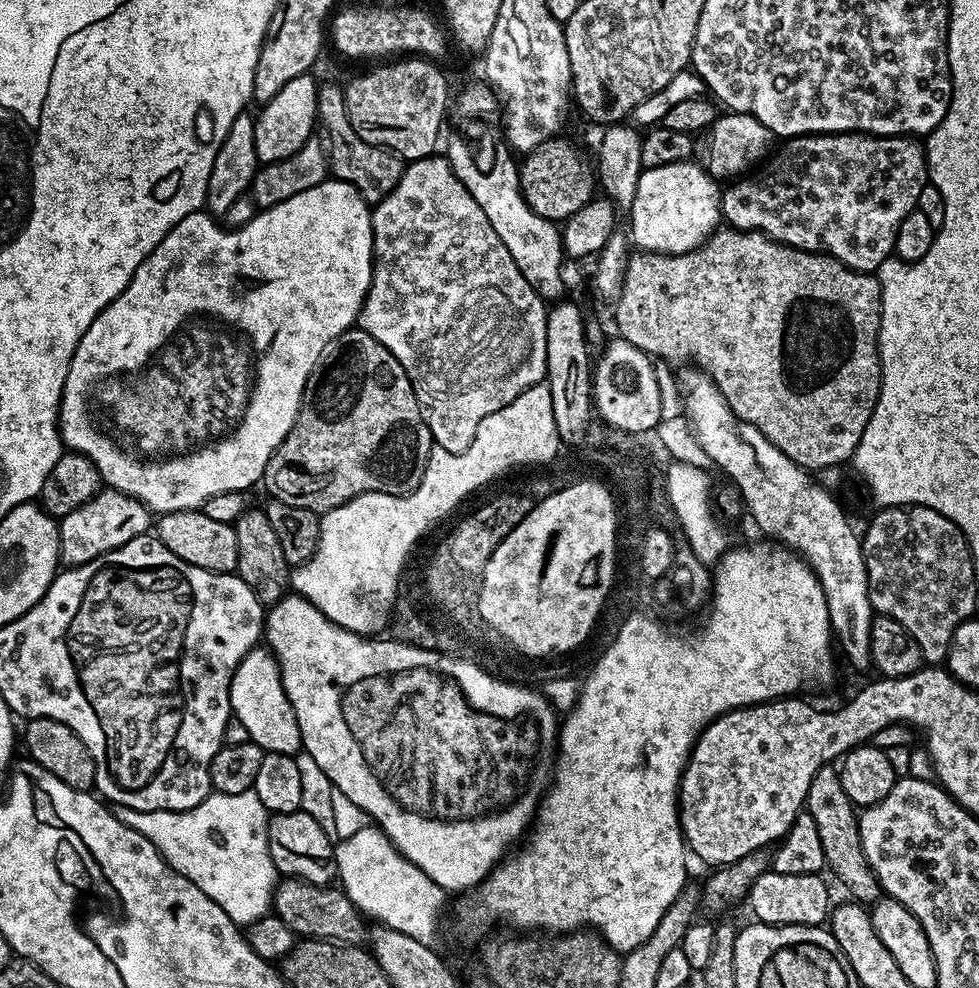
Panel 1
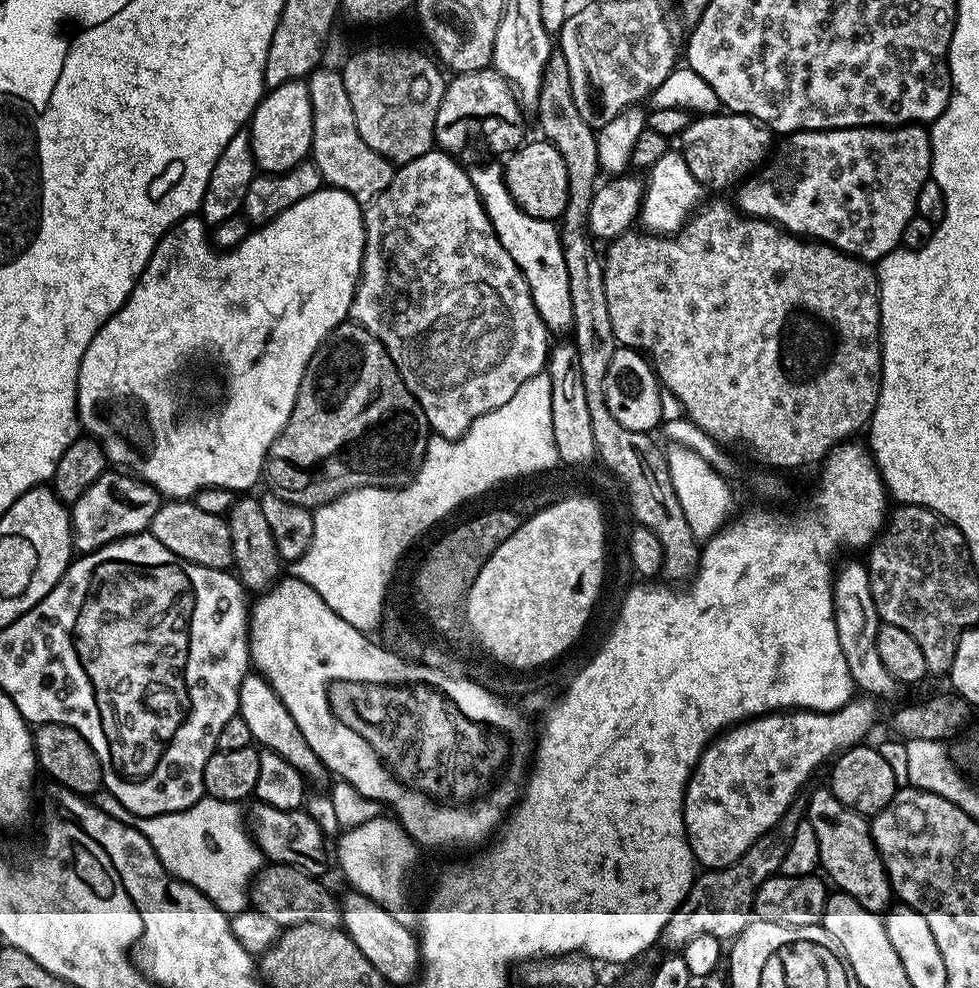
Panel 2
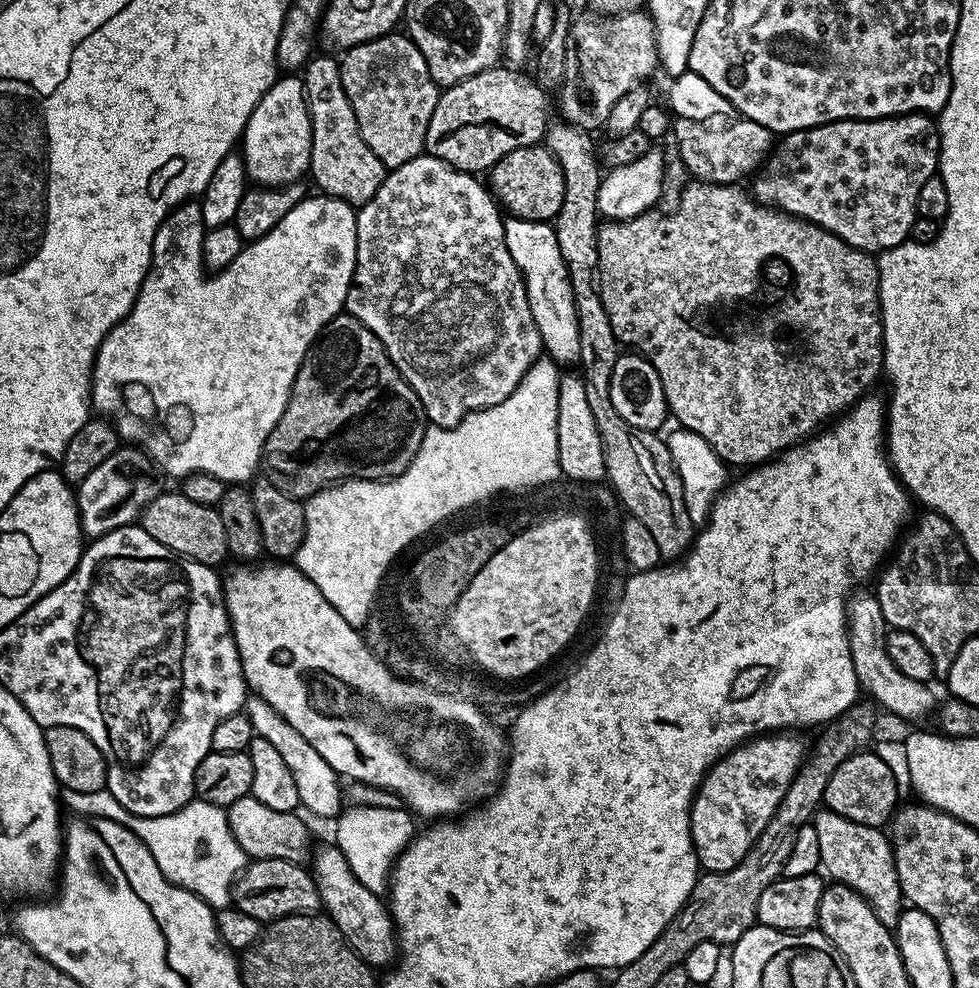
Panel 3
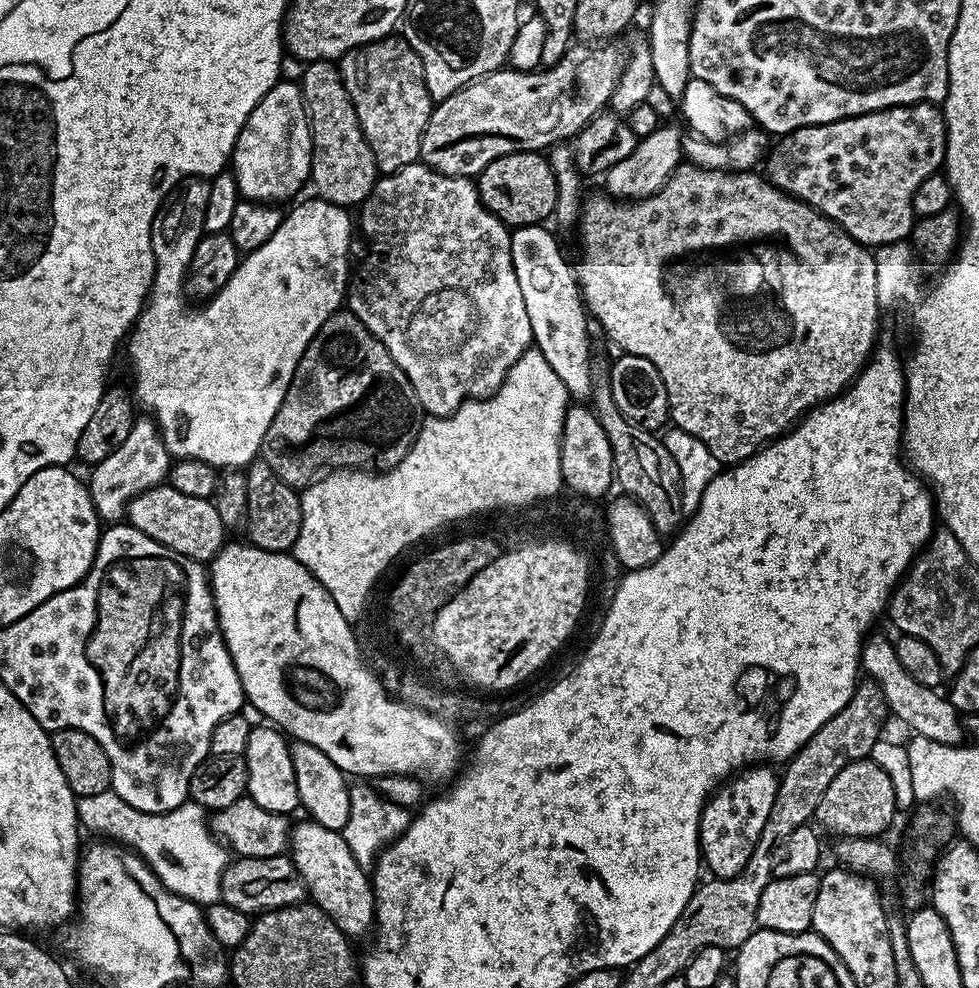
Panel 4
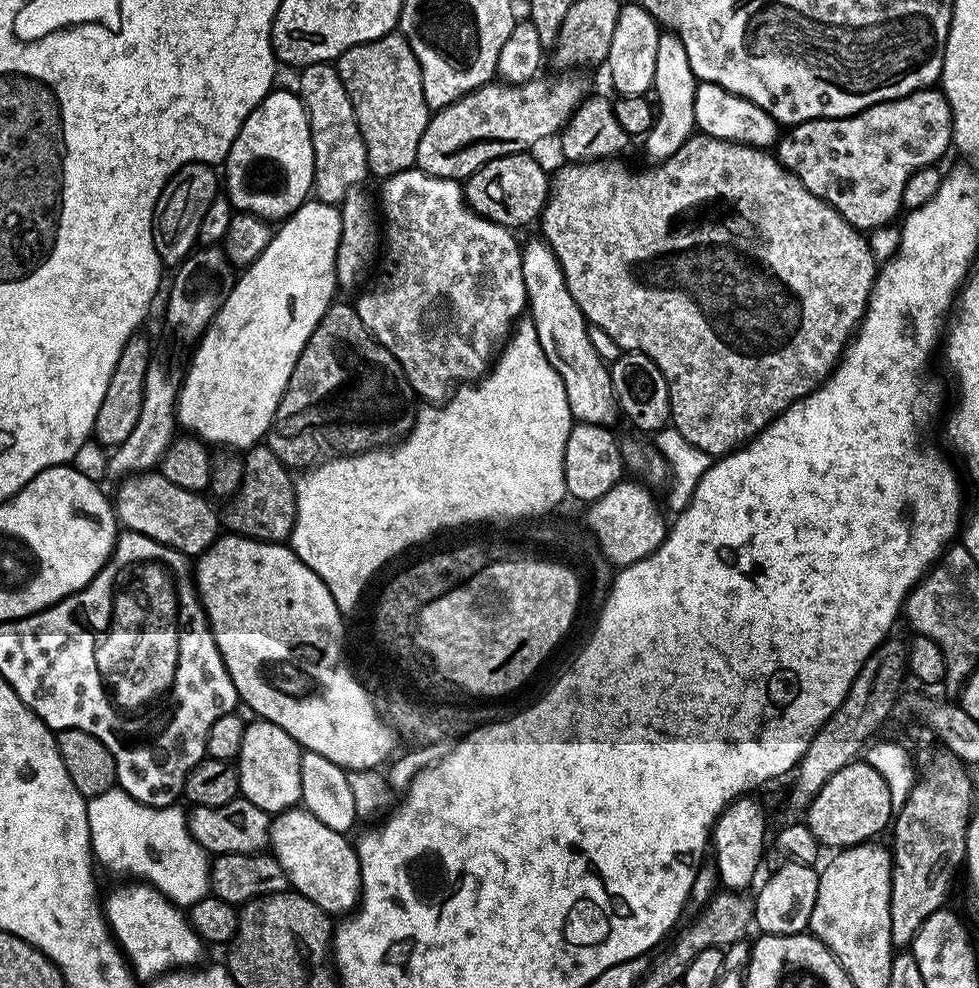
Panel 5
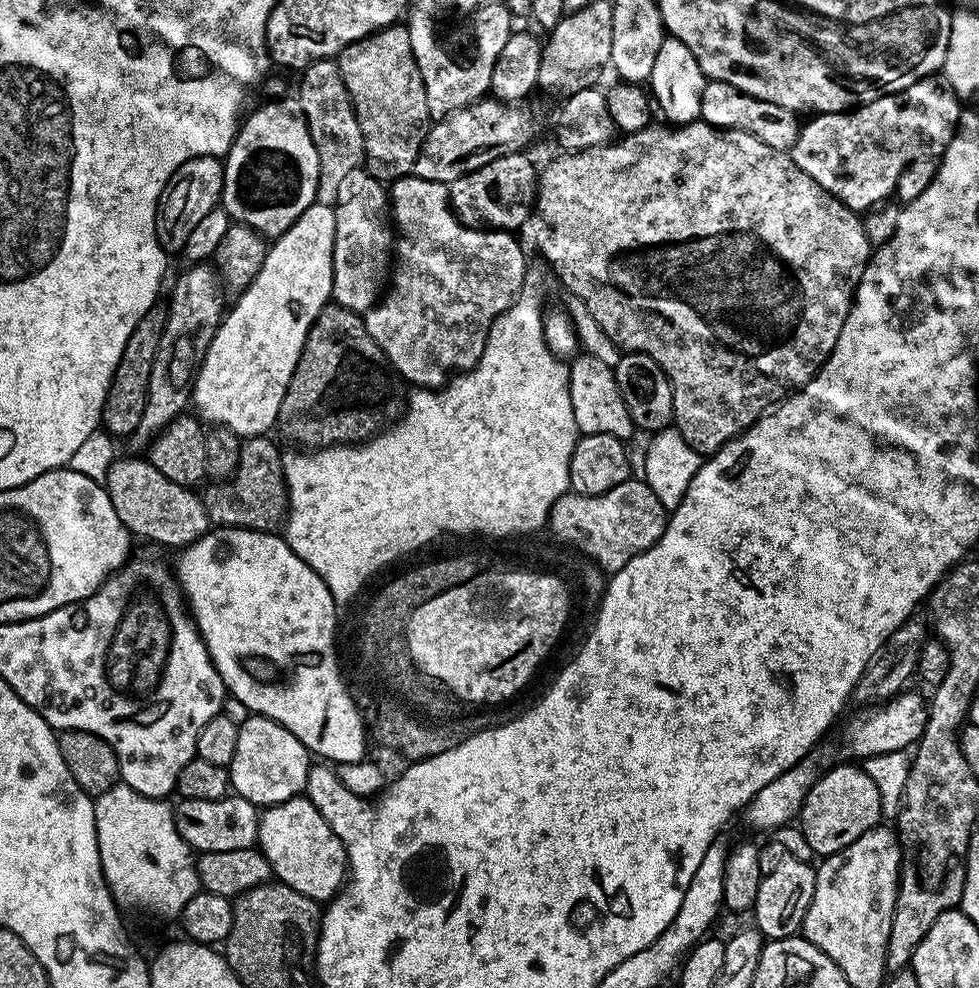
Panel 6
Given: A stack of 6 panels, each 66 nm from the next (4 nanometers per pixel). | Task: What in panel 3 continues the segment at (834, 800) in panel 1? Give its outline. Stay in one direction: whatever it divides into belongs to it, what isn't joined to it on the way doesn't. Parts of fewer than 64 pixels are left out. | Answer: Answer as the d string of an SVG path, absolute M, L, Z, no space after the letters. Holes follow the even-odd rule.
M825 808L813 816L812 823L818 833L819 858L823 871L835 883L855 890L874 910L878 922L894 932L904 909L904 899L898 870L894 865L891 839L887 833L880 828L851 822L832 809Z

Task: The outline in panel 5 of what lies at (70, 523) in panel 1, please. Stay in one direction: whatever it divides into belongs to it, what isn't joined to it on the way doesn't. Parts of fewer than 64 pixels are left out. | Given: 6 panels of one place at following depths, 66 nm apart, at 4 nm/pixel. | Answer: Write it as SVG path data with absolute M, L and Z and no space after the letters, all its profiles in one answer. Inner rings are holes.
M159 358L153 359L146 370L144 379L144 397L142 398L142 414L138 414L138 423L126 442L111 453L108 468L116 478L127 478L142 472L153 471L159 465L160 459L166 454L178 432L176 419L176 399L180 396L182 383L181 373L176 373L172 364L167 364Z

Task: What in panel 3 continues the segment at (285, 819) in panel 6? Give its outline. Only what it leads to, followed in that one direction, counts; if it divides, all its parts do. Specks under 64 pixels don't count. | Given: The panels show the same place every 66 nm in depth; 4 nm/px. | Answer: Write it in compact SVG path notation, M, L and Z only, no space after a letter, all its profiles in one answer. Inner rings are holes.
M317 847L310 868L320 891L323 911L334 922L334 926L342 930L348 945L373 969L380 970L383 964L391 965L398 956L398 941L394 935L389 905L377 893L366 890L358 878L354 878L354 870L350 870L350 862L346 862L340 848Z

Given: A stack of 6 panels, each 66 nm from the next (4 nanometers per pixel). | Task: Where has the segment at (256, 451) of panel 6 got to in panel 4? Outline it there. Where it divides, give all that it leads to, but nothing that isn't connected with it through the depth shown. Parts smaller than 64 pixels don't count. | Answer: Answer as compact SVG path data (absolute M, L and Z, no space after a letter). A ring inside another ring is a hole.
M257 458L247 465L246 475L248 489L246 490L246 529L248 528L247 543L255 548L271 552L291 553L298 542L298 534L302 530L302 506L300 492L286 486L274 470L263 458Z

